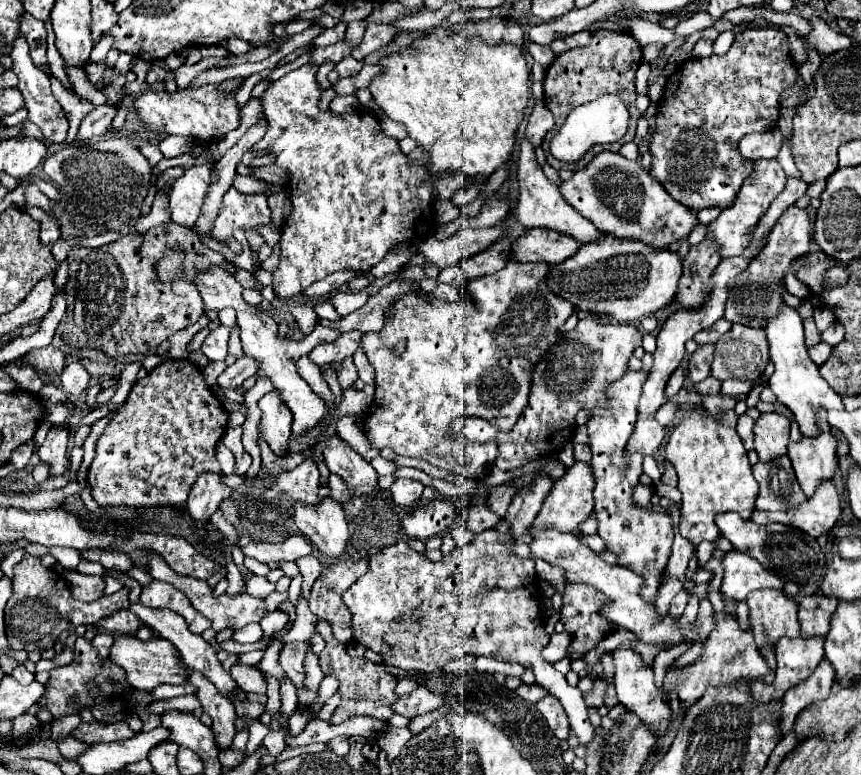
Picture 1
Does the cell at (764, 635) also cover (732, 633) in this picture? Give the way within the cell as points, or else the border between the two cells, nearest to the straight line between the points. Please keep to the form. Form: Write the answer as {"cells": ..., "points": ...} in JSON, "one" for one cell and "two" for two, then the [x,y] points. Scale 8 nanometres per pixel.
{"cells":"two","points":[[751,628],[761,653],[767,659],[767,663],[772,668],[775,668]]}

